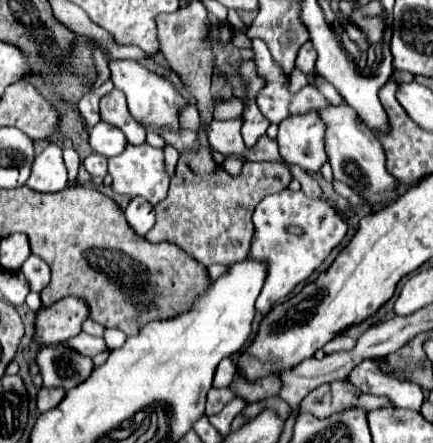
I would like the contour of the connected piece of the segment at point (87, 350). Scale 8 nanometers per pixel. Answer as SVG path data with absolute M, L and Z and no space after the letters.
M79 333L77 337L65 341L63 345L69 345L69 349L77 349L77 353L85 353L85 355L89 355L89 357L95 357L97 353L107 351L103 339L91 337L91 335L87 335L87 333Z

